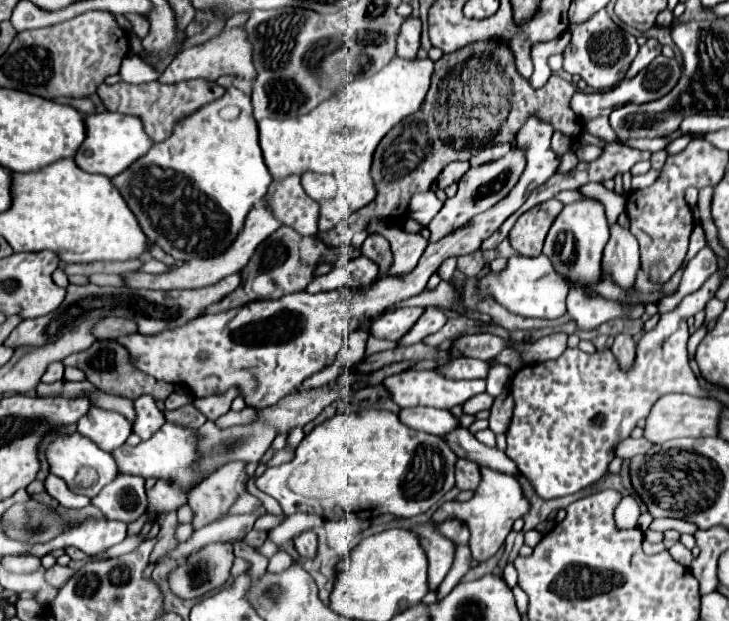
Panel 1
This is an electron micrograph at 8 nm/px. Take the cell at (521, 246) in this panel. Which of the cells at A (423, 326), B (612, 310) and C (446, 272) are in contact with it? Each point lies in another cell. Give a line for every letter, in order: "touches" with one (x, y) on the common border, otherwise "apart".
A: apart
B: apart
C: apart

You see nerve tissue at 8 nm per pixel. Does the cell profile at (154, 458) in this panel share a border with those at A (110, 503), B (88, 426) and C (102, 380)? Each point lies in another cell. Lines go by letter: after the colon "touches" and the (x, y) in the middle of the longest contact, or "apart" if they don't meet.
A: touches (132, 474)
B: touches (117, 447)
C: apart

